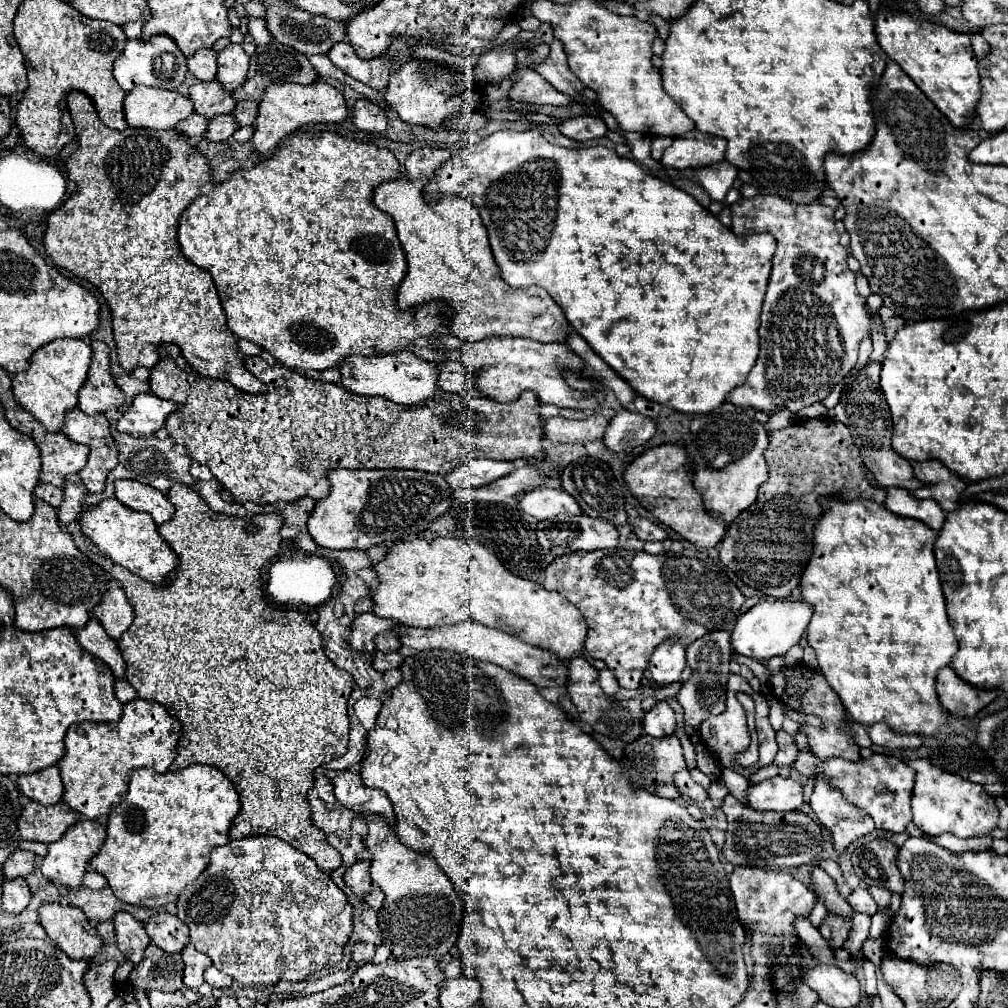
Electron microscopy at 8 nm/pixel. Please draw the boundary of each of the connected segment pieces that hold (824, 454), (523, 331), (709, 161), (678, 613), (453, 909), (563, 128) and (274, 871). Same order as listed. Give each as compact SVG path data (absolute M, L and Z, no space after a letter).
M828 418L796 420L791 426L769 431L769 447L765 449L765 461L769 467L769 479L759 489L757 501L743 511L725 531L723 541L719 545L719 561L727 565L745 585L757 589L767 597L787 599L799 587L799 579L805 571L805 565L813 553L813 525L821 515L819 497L839 495L843 499L873 499L883 503L883 491L873 489L865 479L865 465L861 461L859 449L855 447L851 433L845 425L837 425L837 421Z
M401 173L397 179L383 181L373 189L373 203L393 217L407 259L407 275L397 289L397 307L407 311L437 299L449 303L453 317L447 329L463 341L509 335L541 343L565 343L571 327L559 305L539 287L509 287L499 277L489 241L481 237L485 225L477 209L461 197L437 197L435 203L427 203L429 199L423 193L427 181L427 177L407 179Z
M699 131L685 133L665 149L661 163L673 169L699 169L719 163L725 157L727 141L715 135L703 135Z
M687 549L681 555L649 555L639 551L633 553L633 557L617 555L617 551L577 551L557 557L545 569L545 573L545 589L567 597L585 617L589 627L585 639L587 655L591 659L603 659L615 673L619 685L625 689L639 689L639 681L649 667L649 657L657 645L667 639L679 639L687 647L705 633L729 629L735 623L741 605L745 603L745 597L737 585L725 575L725 571L717 567L715 561L707 557L705 551L699 549Z
M363 815L363 819L369 823L367 835L363 837L365 847L371 851L371 879L379 889L385 893L383 907L379 909L379 935L383 943L391 947L393 957L405 959L405 957L441 957L445 955L459 939L461 933L461 921L463 921L463 901L453 891L453 885L449 883L447 875L437 867L437 863L429 855L419 855L413 849L405 847L393 829L383 821L383 817L377 815Z
M591 115L563 119L557 127L565 137L575 139L575 141L589 141L589 139L603 137L607 133L607 125L601 119L591 117Z
M243 837L215 847L205 873L187 885L177 899L177 917L189 927L189 941L195 949L209 955L219 971L247 987L271 987L281 979L301 981L313 971L333 967L341 961L343 945L351 937L351 913L353 907L329 879L329 873L319 871L311 857L277 837Z

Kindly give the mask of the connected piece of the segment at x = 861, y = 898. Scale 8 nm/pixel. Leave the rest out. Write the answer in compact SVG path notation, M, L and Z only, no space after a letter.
M853 889L853 893L849 895L849 905L857 913L867 913L867 915L875 915L877 913L877 903L869 895L869 891L865 891L865 889Z

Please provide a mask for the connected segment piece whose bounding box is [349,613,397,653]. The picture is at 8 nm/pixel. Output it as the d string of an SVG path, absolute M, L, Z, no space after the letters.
M363 613L353 621L353 627L349 631L349 645L357 653L373 653L373 637L377 633L393 629L397 623L391 619L381 619L373 613Z

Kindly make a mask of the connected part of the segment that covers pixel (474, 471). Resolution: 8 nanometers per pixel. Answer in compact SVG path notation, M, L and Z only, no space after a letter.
M471 459L469 463L455 467L445 475L445 481L451 489L467 489L467 487L483 487L491 481L505 477L515 469L513 461L489 461L489 459Z

